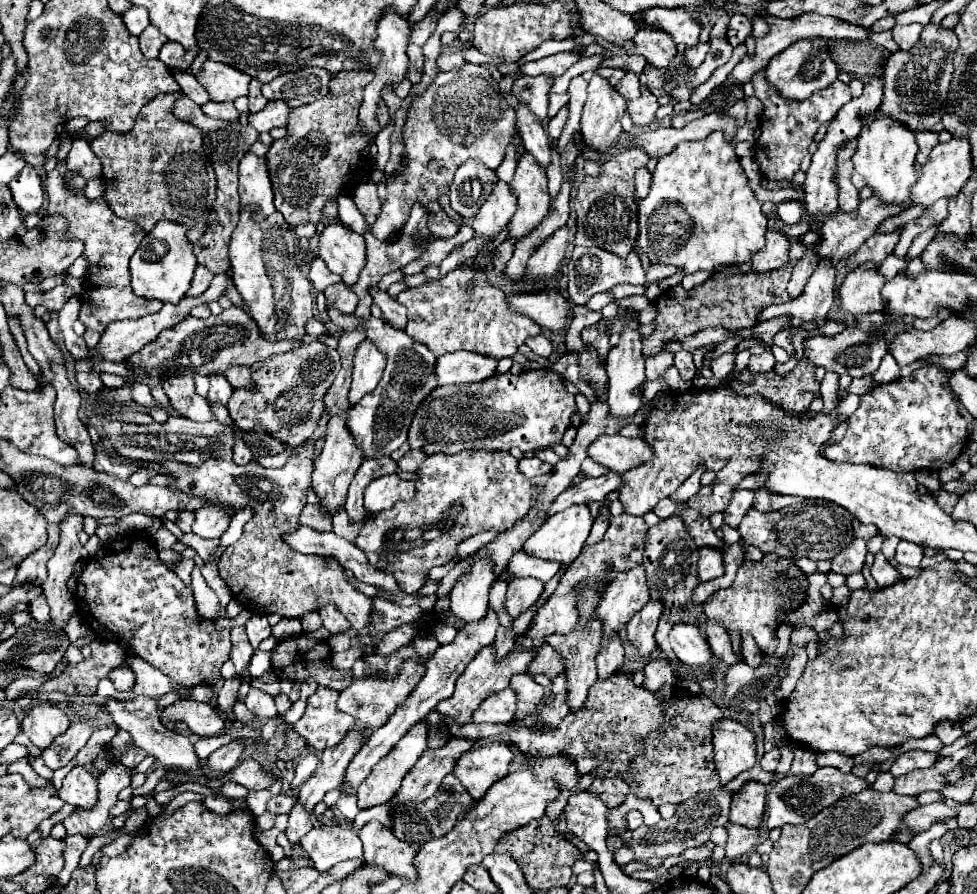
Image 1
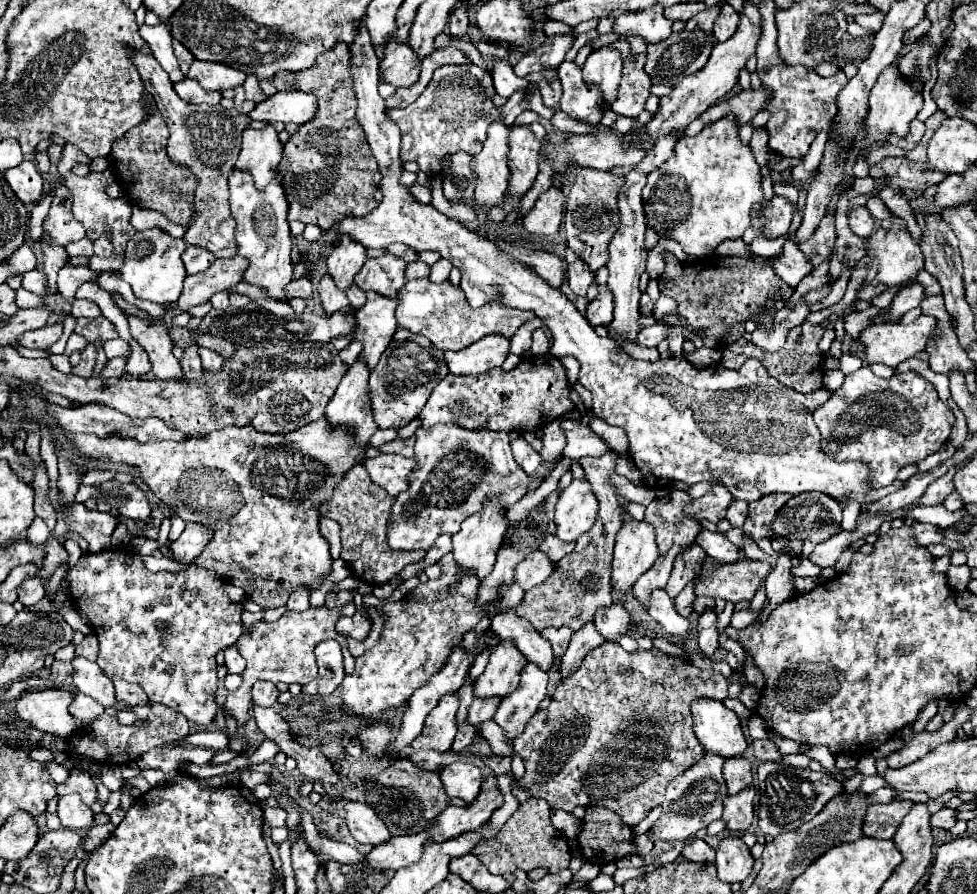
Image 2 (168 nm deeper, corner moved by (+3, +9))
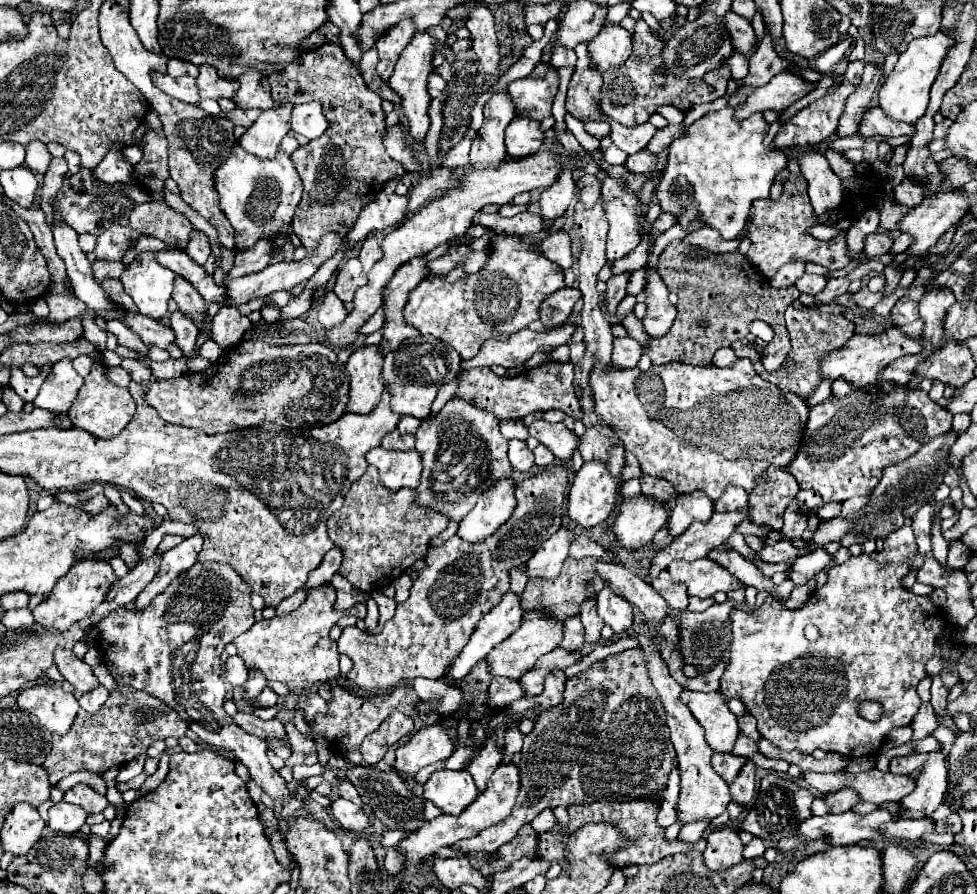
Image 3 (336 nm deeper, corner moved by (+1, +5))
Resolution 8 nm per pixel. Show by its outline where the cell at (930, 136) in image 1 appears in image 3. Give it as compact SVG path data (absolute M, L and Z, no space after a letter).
M871 107L871 109L867 109L867 113L863 113L859 133L863 137L871 137L871 135L899 137L899 135L913 135L915 127L913 125L903 125L903 121L897 121L897 123L889 121L889 117L881 109Z

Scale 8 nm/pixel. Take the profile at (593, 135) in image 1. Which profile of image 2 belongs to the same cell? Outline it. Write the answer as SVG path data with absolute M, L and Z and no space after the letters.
M611 47L595 49L585 65L583 65L583 77L585 81L597 85L605 97L605 111L609 105L617 99L617 85L621 79L621 53Z

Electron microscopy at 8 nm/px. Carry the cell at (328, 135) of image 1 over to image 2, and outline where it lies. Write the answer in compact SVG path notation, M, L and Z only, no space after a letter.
M337 43L331 51L319 55L315 65L303 71L301 81L297 81L303 91L317 95L317 113L283 145L279 175L289 201L287 221L297 219L329 229L345 217L365 217L377 207L373 193L379 187L381 173L355 117L357 97L353 93L351 57L349 45Z

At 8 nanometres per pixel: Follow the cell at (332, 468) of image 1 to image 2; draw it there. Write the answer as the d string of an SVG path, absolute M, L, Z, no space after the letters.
M355 361L341 379L335 395L331 397L325 419L331 427L347 427L357 445L367 445L369 437L377 431L369 403L369 369L365 361Z

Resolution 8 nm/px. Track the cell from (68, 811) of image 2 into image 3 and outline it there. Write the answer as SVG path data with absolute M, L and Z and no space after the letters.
M61 801L49 809L47 827L55 833L75 835L79 831L79 827L85 823L85 819L87 819L87 813L81 807L71 805L67 801Z

